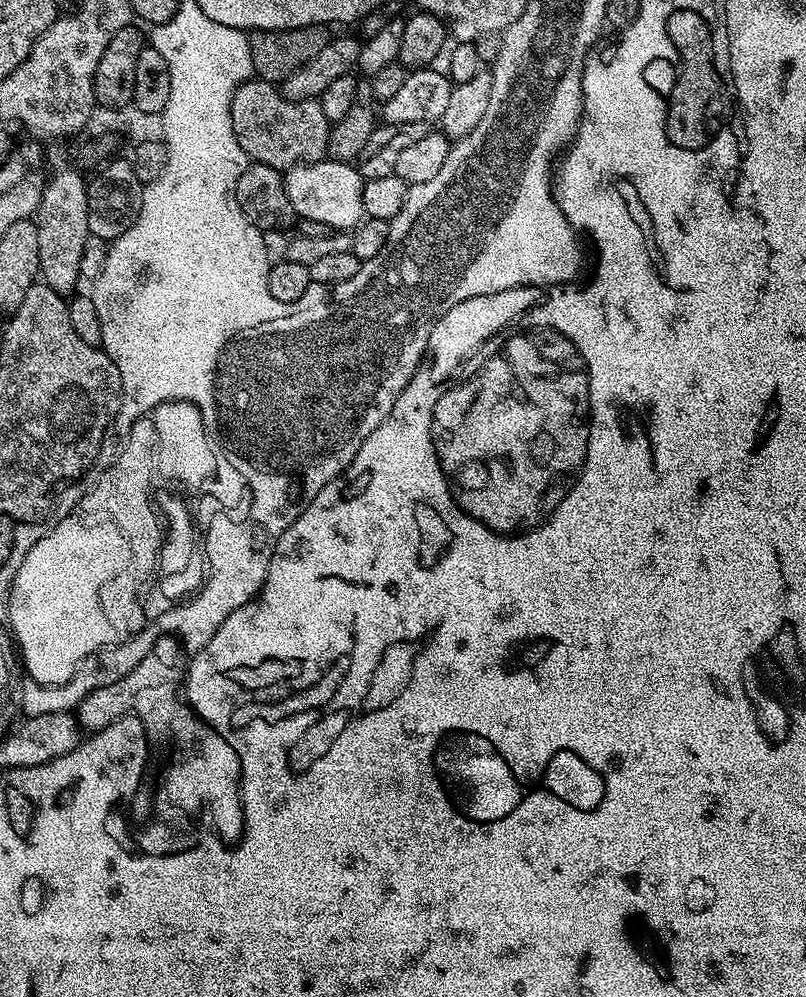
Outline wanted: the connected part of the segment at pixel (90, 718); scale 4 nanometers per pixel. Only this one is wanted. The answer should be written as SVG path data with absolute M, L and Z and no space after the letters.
M168 634L161 635L157 643L152 645L152 649L122 678L117 684L111 684L105 688L94 690L82 698L82 702L74 709L75 715L80 721L80 727L85 733L101 732L110 722L114 722L120 716L127 716L133 711L135 695L146 691L148 688L156 688L159 685L165 685L173 689L173 683L181 675L182 668L179 668L180 656L182 652L179 647L172 645L173 637Z

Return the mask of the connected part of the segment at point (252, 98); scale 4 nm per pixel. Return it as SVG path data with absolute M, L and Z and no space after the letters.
M259 78L246 80L238 85L232 95L232 125L234 138L238 138L238 146L242 146L249 161L265 164L271 168L287 170L297 164L313 164L325 159L328 151L328 129L330 121L322 114L319 99L291 100L281 94L275 83Z

